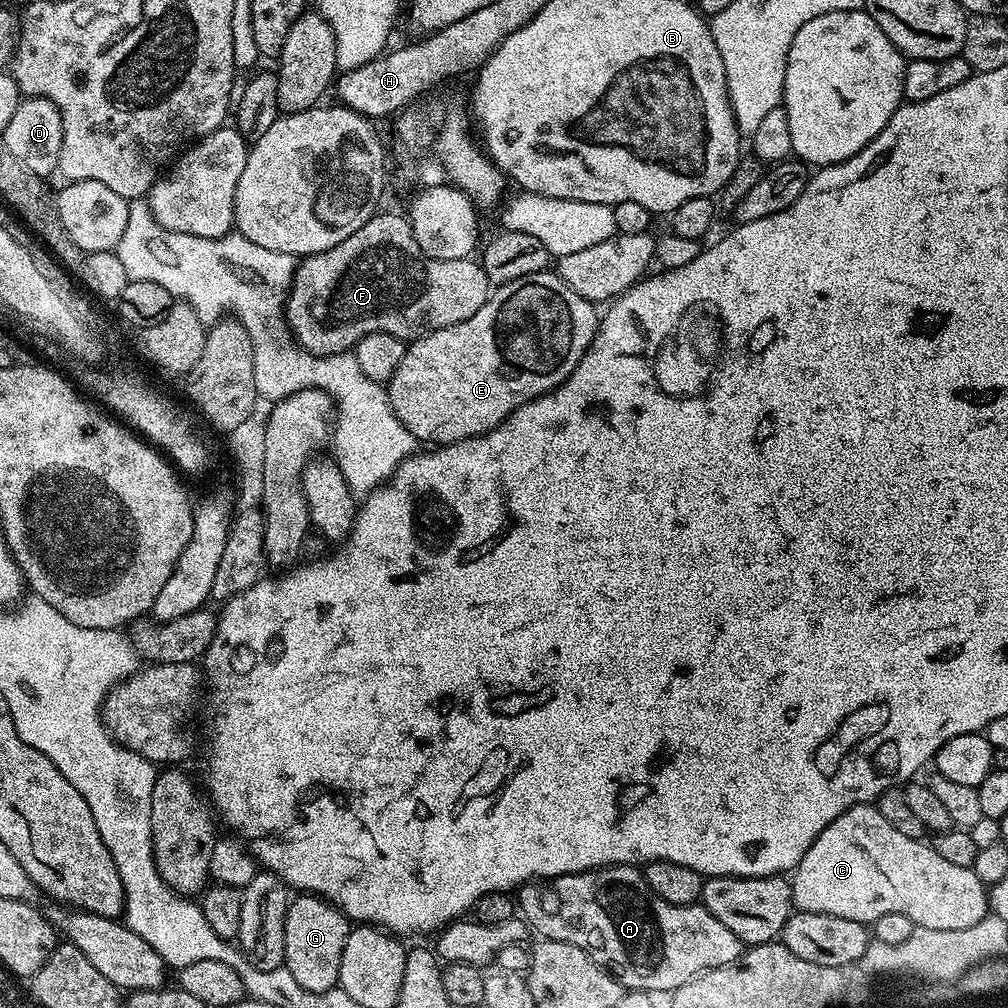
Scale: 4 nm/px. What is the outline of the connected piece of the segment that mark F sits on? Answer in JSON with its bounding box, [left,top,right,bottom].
[286,211,490,356]

